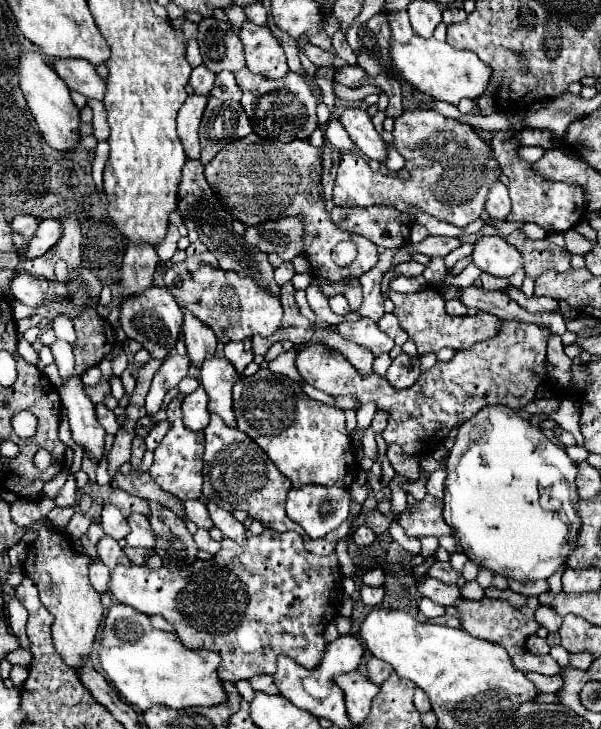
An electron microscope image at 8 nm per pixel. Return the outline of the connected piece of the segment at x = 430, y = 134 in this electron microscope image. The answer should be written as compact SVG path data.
M435 110L405 112L395 120L393 148L405 158L409 170L407 180L383 176L369 168L367 160L359 154L347 152L341 156L333 200L337 206L373 206L385 204L405 212L407 206L417 206L437 220L453 226L467 226L477 220L485 210L487 194L501 174L501 168L491 152L491 144L481 138L475 128L453 118L445 118Z

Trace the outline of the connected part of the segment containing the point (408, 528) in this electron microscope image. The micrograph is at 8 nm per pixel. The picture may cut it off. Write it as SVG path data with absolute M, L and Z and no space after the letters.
M425 496L423 502L415 502L413 508L407 508L399 516L399 524L403 526L407 536L423 538L423 536L453 536L453 528L443 520L443 500L433 496Z

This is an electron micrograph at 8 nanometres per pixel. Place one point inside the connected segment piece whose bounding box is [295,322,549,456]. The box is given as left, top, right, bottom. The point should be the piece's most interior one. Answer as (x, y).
(507, 369)

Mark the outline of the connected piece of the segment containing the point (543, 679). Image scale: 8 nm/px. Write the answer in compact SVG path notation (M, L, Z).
M529 672L527 678L539 688L539 692L553 692L553 694L557 694L563 688L563 678L561 676L543 676L543 674Z

